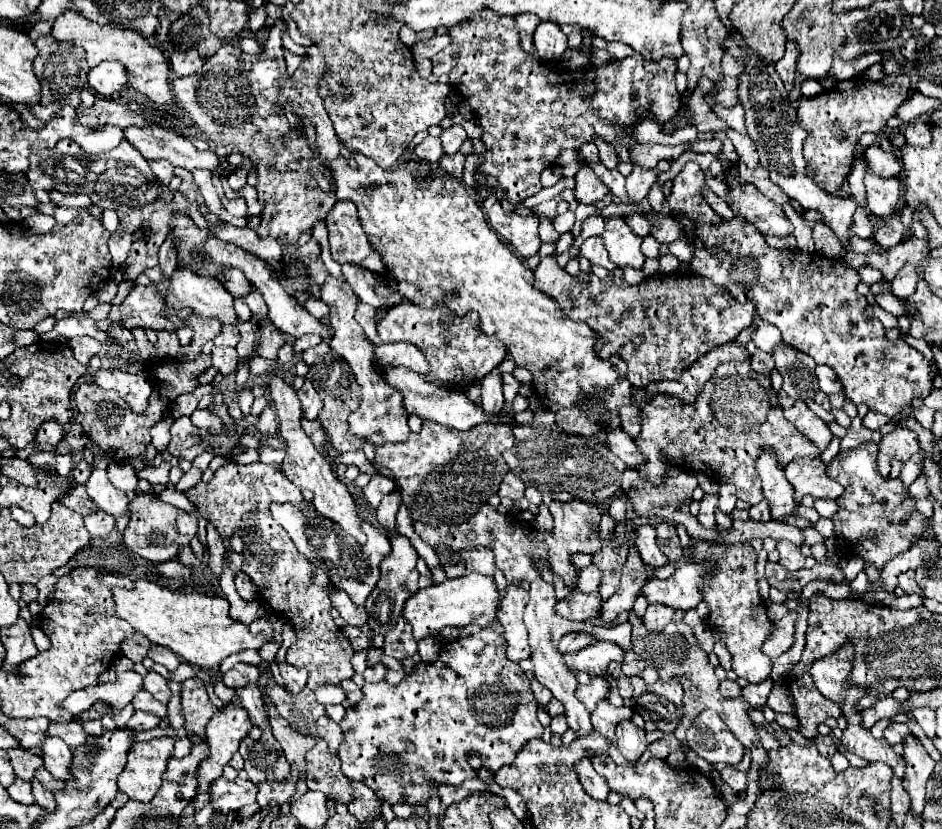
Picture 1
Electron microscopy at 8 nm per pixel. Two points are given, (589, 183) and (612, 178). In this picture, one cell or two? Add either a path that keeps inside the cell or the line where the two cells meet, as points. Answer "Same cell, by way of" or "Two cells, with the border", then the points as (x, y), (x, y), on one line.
Two cells, with the border (586, 164), (593, 170), (593, 173), (595, 173), (595, 175), (609, 188), (609, 192)

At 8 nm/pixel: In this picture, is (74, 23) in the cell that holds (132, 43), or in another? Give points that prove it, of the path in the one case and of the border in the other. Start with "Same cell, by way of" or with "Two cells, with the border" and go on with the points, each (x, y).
Same cell, by way of (103, 35)

